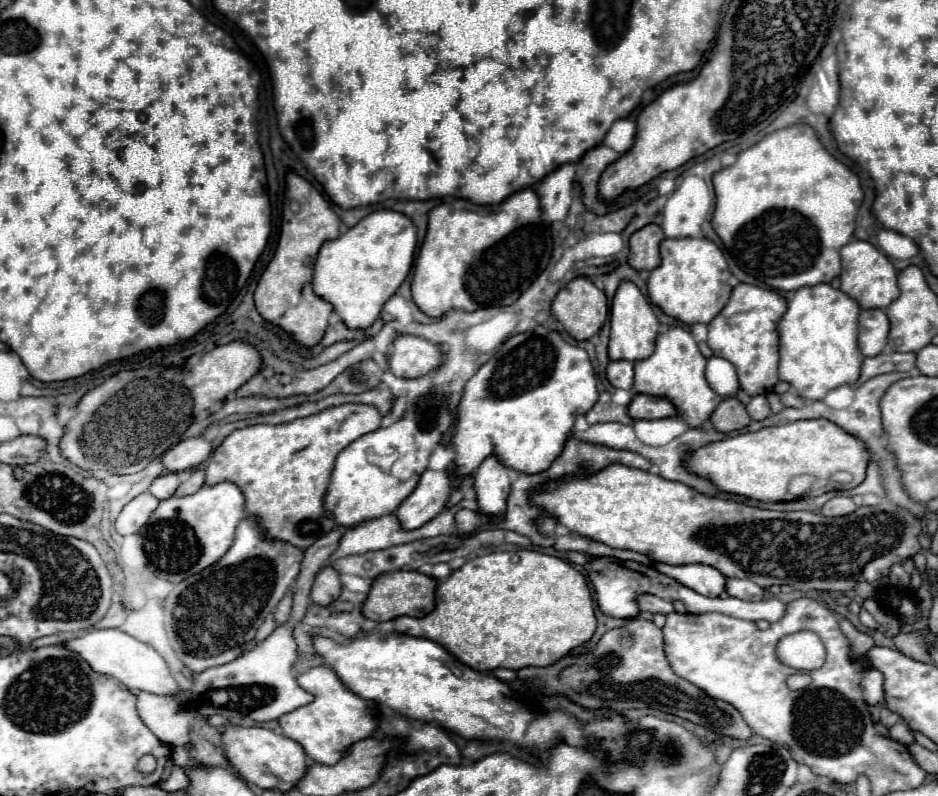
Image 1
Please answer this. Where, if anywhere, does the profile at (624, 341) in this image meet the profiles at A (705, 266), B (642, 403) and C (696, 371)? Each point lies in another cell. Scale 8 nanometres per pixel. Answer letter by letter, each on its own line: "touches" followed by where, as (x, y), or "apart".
A: touches (650, 301)
B: apart
C: touches (653, 349)

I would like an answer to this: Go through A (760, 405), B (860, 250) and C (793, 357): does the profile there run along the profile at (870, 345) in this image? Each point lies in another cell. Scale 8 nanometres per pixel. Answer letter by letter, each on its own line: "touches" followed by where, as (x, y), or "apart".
A: apart
B: touches (872, 308)
C: touches (858, 334)

